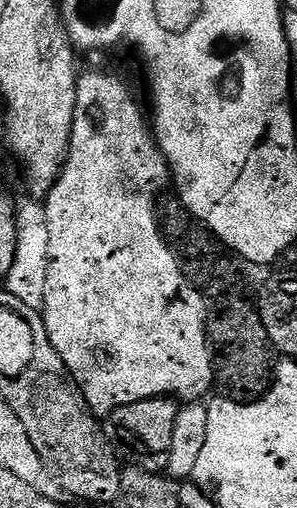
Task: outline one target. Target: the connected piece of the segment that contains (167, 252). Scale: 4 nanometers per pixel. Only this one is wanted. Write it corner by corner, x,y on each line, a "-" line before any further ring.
93,70
90,74
82,73
77,79
77,99
75,100
75,120
71,128
71,140
69,141
69,155
65,158
65,167
61,169
61,175
58,176
57,182
49,195
44,199
43,205
45,215
47,216
47,232
51,232
51,248
49,249
49,267
47,268
47,288
45,289
45,304
43,307
43,317
45,319
45,327
47,328
47,336
51,336
51,344
55,348
55,352
59,352
59,356
63,360
65,369
69,371
69,375
79,384
79,388
83,392
83,396
87,400
87,404
93,409
94,414
98,416
107,416
111,412
115,412
117,406
126,406
127,404
135,404
139,400
147,400
148,398
164,398
172,396
174,399
180,400
182,403
188,404
204,399
205,393
209,389
214,389
215,379
213,376
213,357
209,355
209,339
207,337
207,302
206,299
193,287
189,277
185,275
182,263
177,263
174,247
167,241
166,235
163,233
162,223
159,221
159,210
157,214
157,197
161,194
161,189
165,185
170,185
171,171
168,162
165,160
165,153
161,147
157,145
157,139
151,129
150,119
147,117
147,110
137,103
137,98
133,95
133,90
129,87
129,82
125,78
120,78
117,74
108,74
105,70

